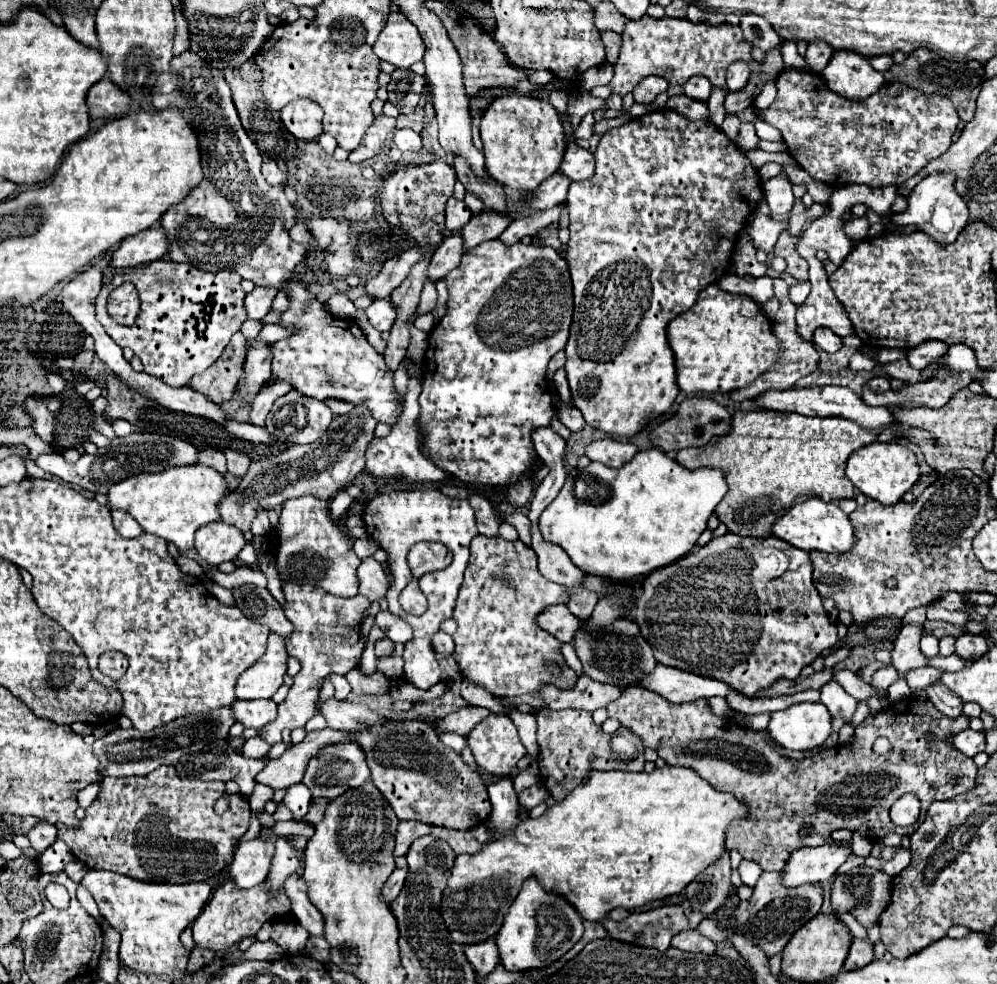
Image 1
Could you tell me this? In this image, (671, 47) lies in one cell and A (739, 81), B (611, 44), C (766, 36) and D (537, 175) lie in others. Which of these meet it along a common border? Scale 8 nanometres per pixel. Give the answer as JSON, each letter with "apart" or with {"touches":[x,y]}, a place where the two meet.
{"A":{"touches":[732,64]},"B":{"touches":[618,55]},"C":{"touches":[743,36]},"D":"apart"}

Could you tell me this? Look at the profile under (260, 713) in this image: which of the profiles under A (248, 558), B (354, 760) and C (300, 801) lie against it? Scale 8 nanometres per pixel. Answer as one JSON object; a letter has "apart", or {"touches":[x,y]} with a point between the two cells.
{"A":"apart","B":"apart","C":"apart"}

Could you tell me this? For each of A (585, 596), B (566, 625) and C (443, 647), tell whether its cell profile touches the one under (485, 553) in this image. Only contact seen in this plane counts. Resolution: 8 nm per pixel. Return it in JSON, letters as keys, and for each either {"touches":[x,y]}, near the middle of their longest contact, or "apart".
{"A":{"touches":[569,596]},"B":{"touches":[545,629]},"C":{"touches":[454,644]}}

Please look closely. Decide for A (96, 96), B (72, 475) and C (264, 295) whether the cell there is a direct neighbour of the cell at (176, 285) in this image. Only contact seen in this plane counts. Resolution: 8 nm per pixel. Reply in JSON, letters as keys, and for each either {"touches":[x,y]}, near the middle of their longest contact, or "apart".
{"A":"apart","B":"apart","C":{"touches":[244,307]}}

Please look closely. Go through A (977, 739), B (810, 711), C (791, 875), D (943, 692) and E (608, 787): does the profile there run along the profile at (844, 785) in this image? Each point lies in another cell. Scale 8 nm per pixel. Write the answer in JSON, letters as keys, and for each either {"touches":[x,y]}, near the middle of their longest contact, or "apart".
{"A":{"touches":[956,748]},"B":{"touches":[772,737]},"C":{"touches":[797,849]},"D":{"touches":[951,717]},"E":{"touches":[720,791]}}

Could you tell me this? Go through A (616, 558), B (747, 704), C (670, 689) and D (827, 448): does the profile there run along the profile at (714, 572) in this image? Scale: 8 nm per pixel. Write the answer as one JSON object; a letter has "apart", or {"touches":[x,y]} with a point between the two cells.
{"A":{"touches":[670,564]},"B":{"touches":[744,694]},"C":{"touches":[698,674]},"D":{"touches":[749,536]}}

